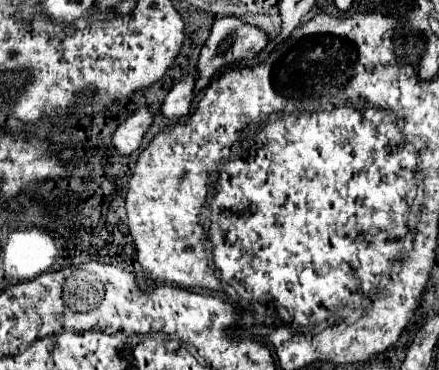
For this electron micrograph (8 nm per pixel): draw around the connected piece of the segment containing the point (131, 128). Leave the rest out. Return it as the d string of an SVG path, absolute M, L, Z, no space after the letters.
M140 107L136 113L132 113L130 117L126 117L124 123L120 123L120 127L116 129L114 137L112 137L112 145L116 149L118 155L130 155L134 153L140 143L142 137L146 133L146 129L152 123L152 113L148 107Z

